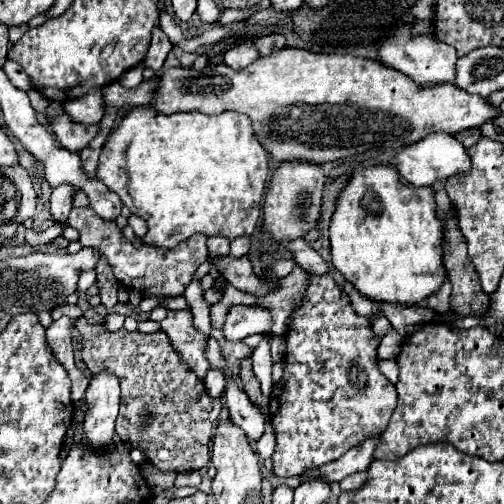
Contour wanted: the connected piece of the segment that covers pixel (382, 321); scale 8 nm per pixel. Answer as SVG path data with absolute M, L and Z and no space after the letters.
M376 318L374 322L372 322L372 334L374 334L374 338L378 338L378 340L382 340L384 338L384 334L390 330L390 322L386 320L386 318Z

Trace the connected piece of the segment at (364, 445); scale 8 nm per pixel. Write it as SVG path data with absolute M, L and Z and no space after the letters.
M368 436L364 442L360 442L358 446L352 446L340 460L334 460L332 464L324 464L320 468L312 468L312 472L306 472L302 476L302 480L312 478L312 476L322 476L328 482L340 482L342 478L354 474L354 472L362 472L370 466L370 462L374 460L374 450L378 446L380 436Z

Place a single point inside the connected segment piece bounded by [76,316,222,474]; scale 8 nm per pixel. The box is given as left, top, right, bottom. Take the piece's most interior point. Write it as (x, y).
(165, 411)

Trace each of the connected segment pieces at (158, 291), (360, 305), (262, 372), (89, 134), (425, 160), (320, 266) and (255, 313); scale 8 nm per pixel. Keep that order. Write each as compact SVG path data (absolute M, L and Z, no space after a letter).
M88 206L86 208L72 208L66 222L78 230L78 234L80 234L78 242L84 248L96 248L100 252L100 256L108 260L118 282L122 282L130 290L140 292L142 296L180 296L180 294L184 294L196 268L208 260L208 248L206 248L204 234L194 234L170 250L154 248L154 246L134 248L132 242L124 238L122 230L116 226L116 222L102 220Z
M346 282L346 284L344 284L344 292L350 292L352 306L356 308L356 312L358 312L358 314L362 314L362 316L370 316L370 314L378 312L376 302L372 302L372 300L368 300L368 298L360 296L360 294L358 294L358 290L356 290L350 282Z
M264 340L252 356L254 376L260 380L261 390L268 396L272 390L272 358L270 358L270 342Z
M50 102L46 116L52 122L52 130L58 138L58 142L70 152L82 152L94 140L94 136L98 136L98 132L100 132L100 124L94 124L88 128L84 128L80 124L72 124L68 120L66 112L62 110L62 106L54 104L54 102Z
M430 134L428 138L400 150L392 162L398 168L400 176L414 186L432 186L434 182L448 180L456 174L468 174L468 170L472 168L468 150L452 134Z
M294 240L294 242L290 242L288 250L292 250L296 254L296 262L304 270L308 270L312 274L326 274L328 272L326 260L306 240Z
M232 306L224 324L224 336L228 340L244 340L250 334L270 332L272 314L262 306Z

